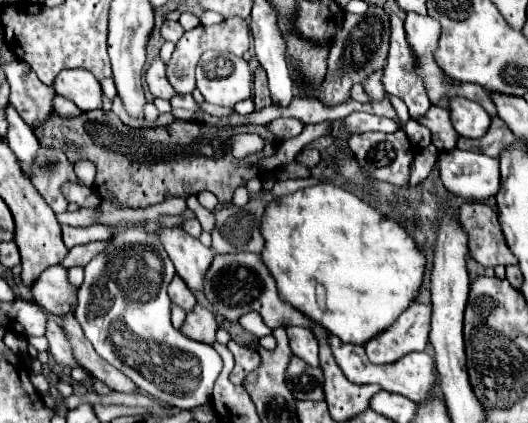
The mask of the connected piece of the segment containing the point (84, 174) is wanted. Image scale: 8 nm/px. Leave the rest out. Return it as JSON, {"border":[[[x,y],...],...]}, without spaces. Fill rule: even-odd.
{"border":[[[78,160],[78,162],[74,164],[74,170],[76,170],[78,178],[84,182],[82,186],[88,186],[88,188],[92,188],[92,184],[94,184],[94,176],[96,176],[94,164],[92,164],[90,160]]]}

